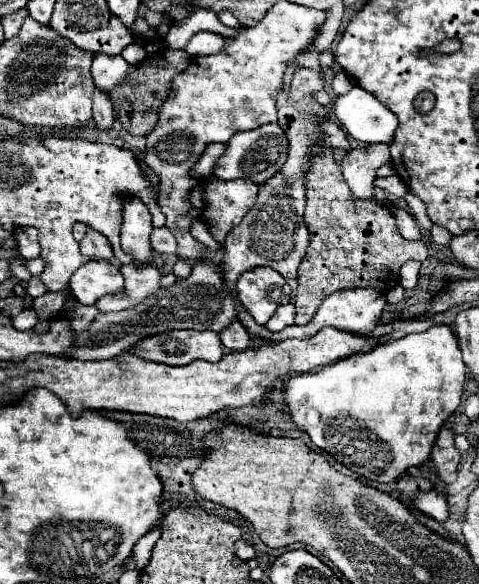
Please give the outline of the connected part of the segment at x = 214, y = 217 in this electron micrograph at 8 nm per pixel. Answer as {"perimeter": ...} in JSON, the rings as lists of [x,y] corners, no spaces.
{"perimeter":[[[210,177],[206,181],[206,193],[202,197],[202,221],[220,245],[224,245],[226,235],[242,221],[244,213],[254,205],[256,193],[258,185],[248,179],[222,181]]]}

